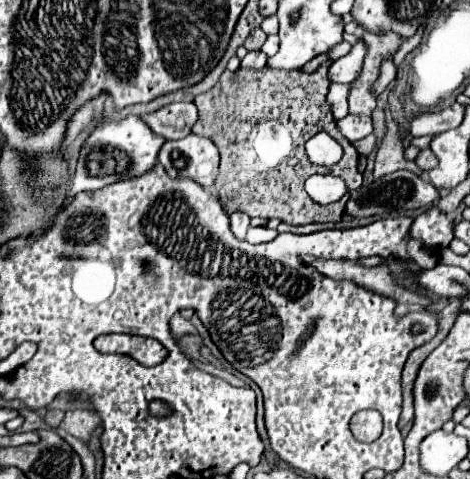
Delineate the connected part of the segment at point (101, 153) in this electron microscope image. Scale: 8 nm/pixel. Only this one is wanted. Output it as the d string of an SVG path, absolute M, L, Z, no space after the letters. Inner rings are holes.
M129 115L123 121L107 121L103 119L101 125L89 135L85 141L77 171L71 183L71 189L67 193L67 199L71 199L79 191L95 191L105 185L117 183L121 179L131 179L131 177L141 177L149 173L157 165L157 155L159 149L163 147L165 139L155 135L147 123L143 123L139 117Z

